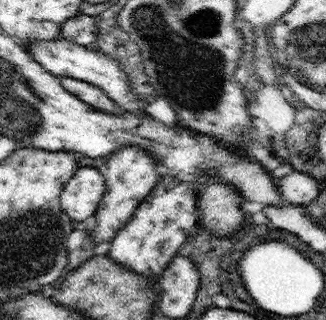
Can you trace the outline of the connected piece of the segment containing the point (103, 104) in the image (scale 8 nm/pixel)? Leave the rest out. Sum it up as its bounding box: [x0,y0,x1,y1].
[59,75,118,114]

